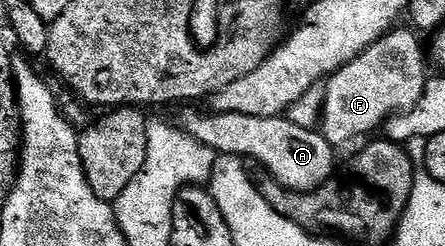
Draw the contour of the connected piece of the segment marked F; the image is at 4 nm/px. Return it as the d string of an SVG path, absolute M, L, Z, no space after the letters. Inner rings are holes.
M402 27L387 32L325 81L320 131L329 144L341 146L357 136L369 137L374 134L369 132L377 128L379 131L391 116L407 112L420 100L420 94L424 94L428 79L428 56L422 53L419 33Z

